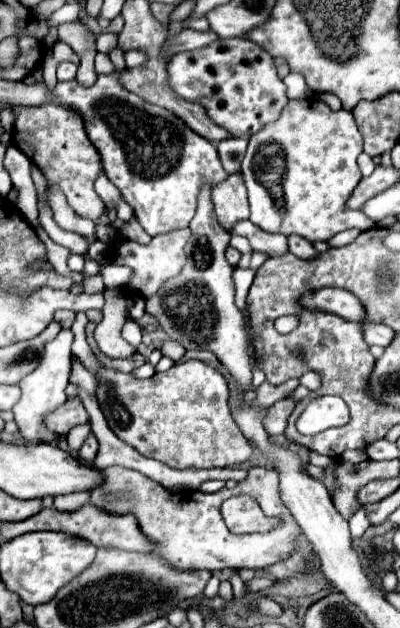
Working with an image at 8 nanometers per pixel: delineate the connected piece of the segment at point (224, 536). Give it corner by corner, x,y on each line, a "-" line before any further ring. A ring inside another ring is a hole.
112,466
104,470
104,484
92,490
92,504
106,508
108,512
114,514
120,512
134,514
140,522
142,532
160,546
160,550
154,552
166,558
170,566
178,566
180,570
200,570
200,568
212,572
224,568
260,570
290,558
302,534
290,510
282,504
278,472
268,468
250,468
248,478
236,484
236,488
232,490
222,488
214,494
204,494
200,490
182,490
174,494
166,490
162,484
150,480
148,476
136,470
-
240,494
248,494
250,498
254,498
262,510
280,520
280,526
268,534
244,534
244,536
232,534
222,520
220,507
224,500
-
108,496
116,496
116,500
108,502

